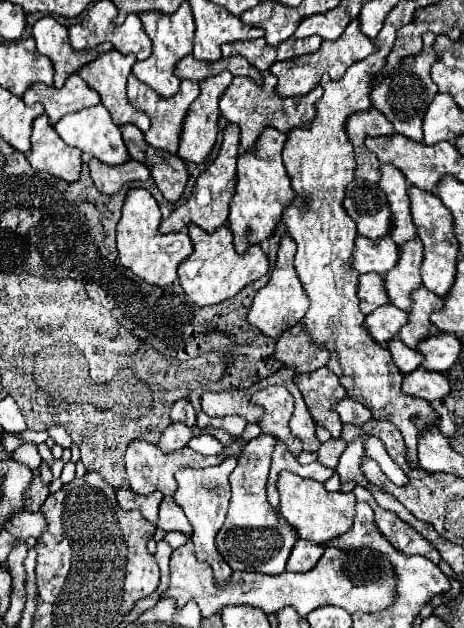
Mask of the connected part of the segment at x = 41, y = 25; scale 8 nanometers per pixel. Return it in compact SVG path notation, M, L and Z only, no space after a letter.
M45 16L35 22L33 38L37 42L37 50L45 54L55 66L55 88L61 88L67 76L81 70L81 66L93 62L101 54L113 50L111 42L105 42L93 50L73 50L69 44L67 28L61 26L53 16Z

